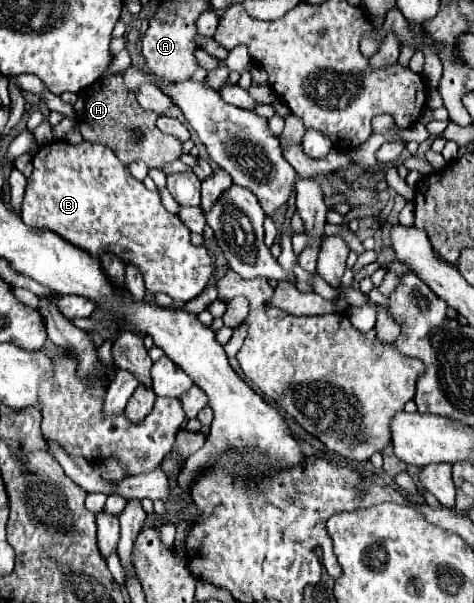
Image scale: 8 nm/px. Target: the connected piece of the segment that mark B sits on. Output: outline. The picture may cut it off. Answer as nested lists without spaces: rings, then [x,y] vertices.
[[[52,141],[36,151],[32,165],[34,171],[28,179],[20,211],[20,217],[26,225],[50,229],[74,247],[88,251],[88,255],[92,257],[112,253],[124,263],[136,265],[144,277],[146,289],[152,295],[166,293],[178,305],[184,305],[186,301],[194,299],[204,291],[214,273],[214,259],[210,257],[208,249],[194,247],[190,243],[190,229],[182,223],[182,219],[168,213],[160,201],[158,191],[148,191],[142,181],[134,179],[128,167],[120,163],[112,149],[88,141],[82,141],[78,145],[70,145],[66,141]]]

